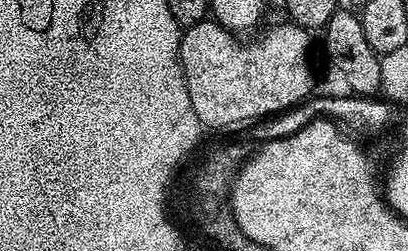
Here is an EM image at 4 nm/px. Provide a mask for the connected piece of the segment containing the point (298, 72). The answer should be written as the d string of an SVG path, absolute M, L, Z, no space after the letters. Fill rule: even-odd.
M207 20L185 27L180 40L178 58L182 61L182 75L192 100L199 123L210 130L238 130L259 120L281 114L291 106L299 105L315 93L314 66L310 63L311 31L293 22L283 21L283 26L266 30L255 42L241 42L235 31L227 30L219 22Z

